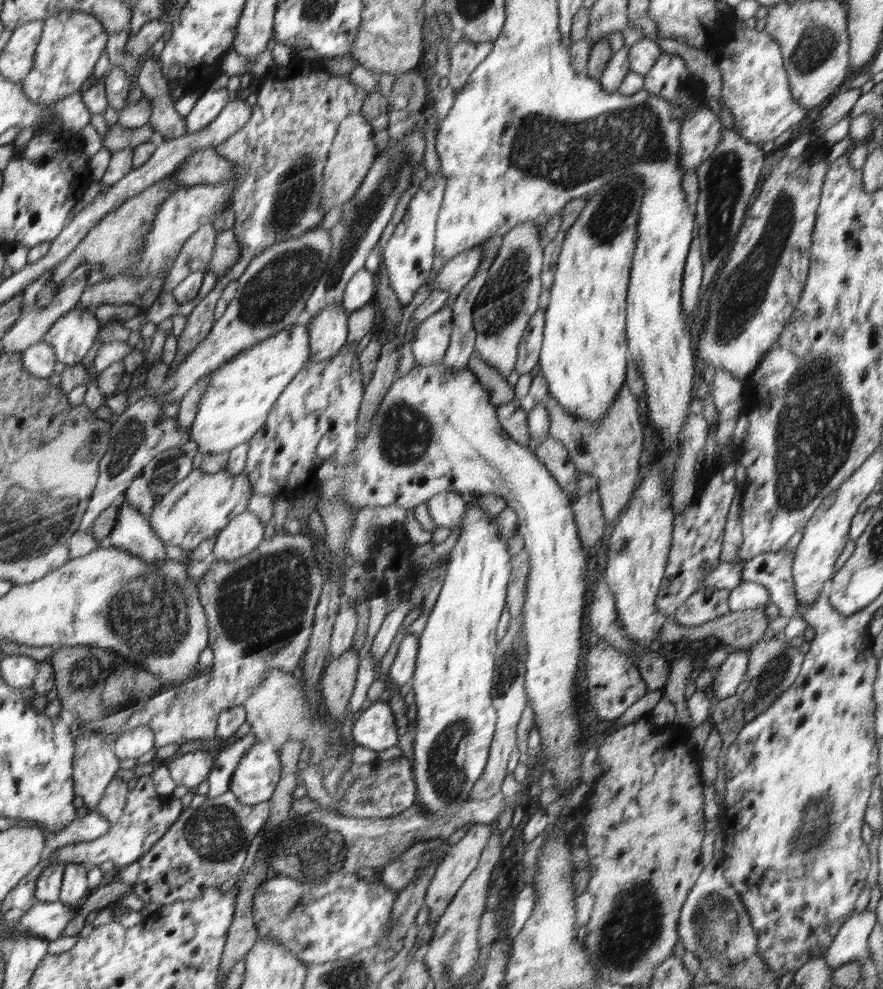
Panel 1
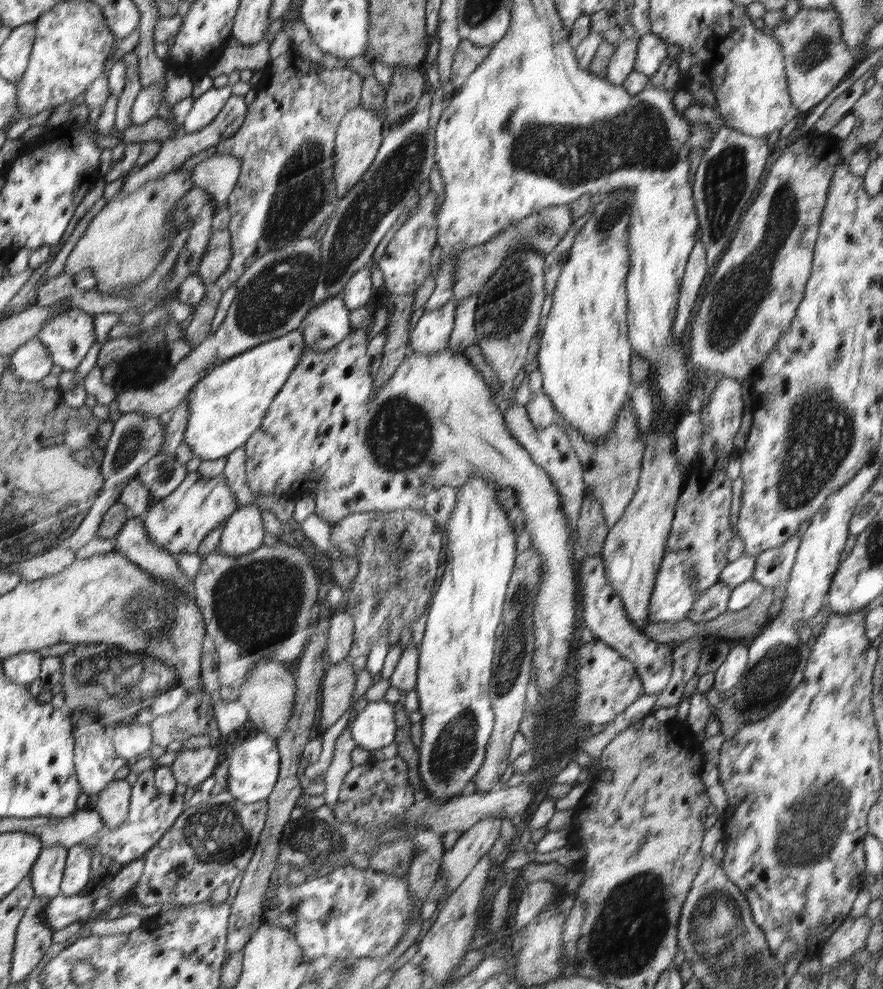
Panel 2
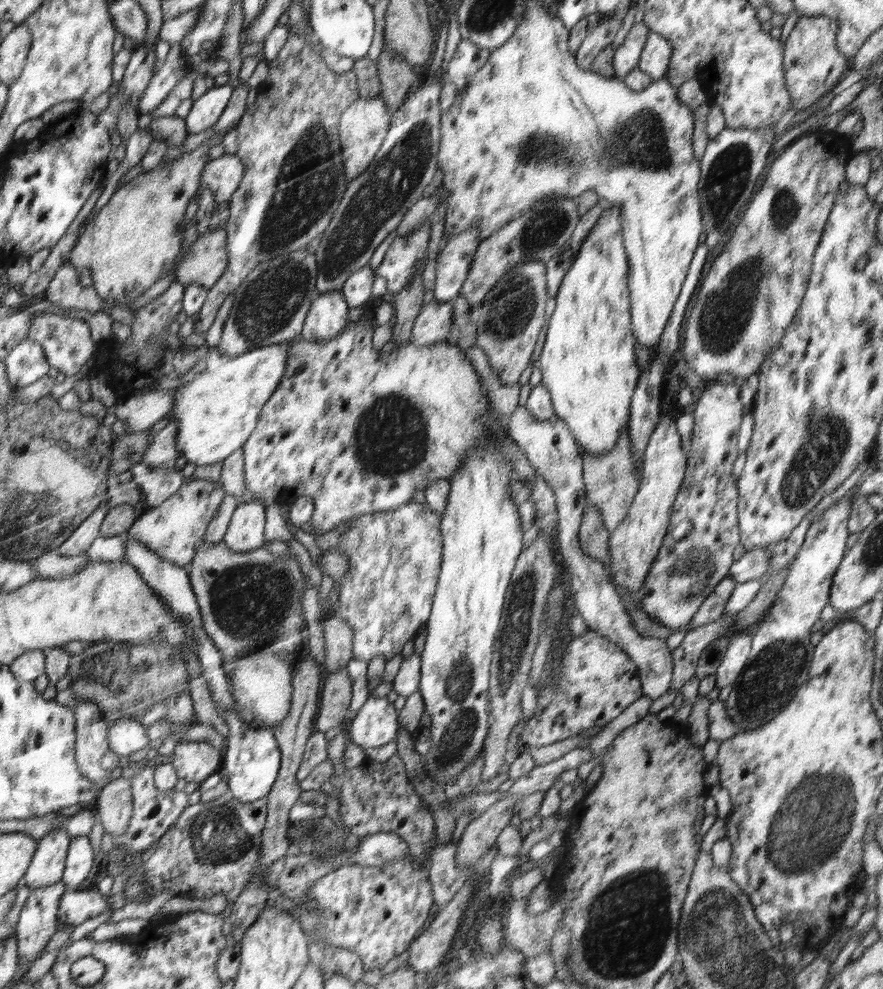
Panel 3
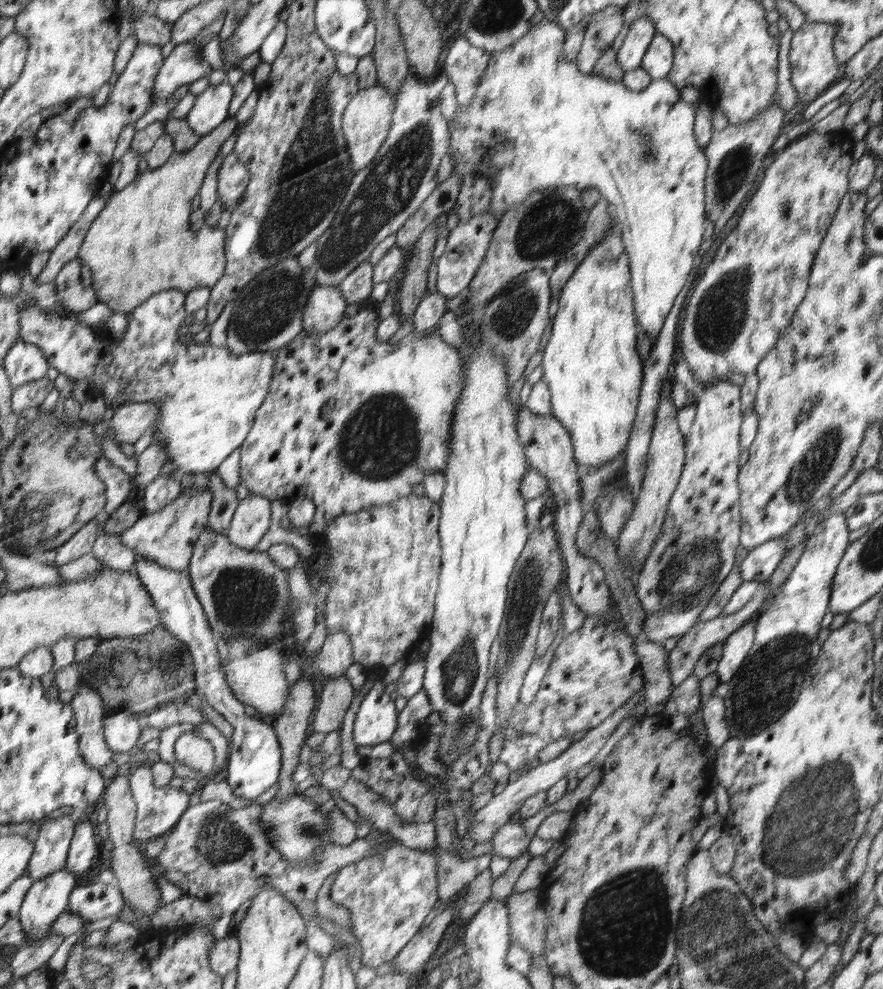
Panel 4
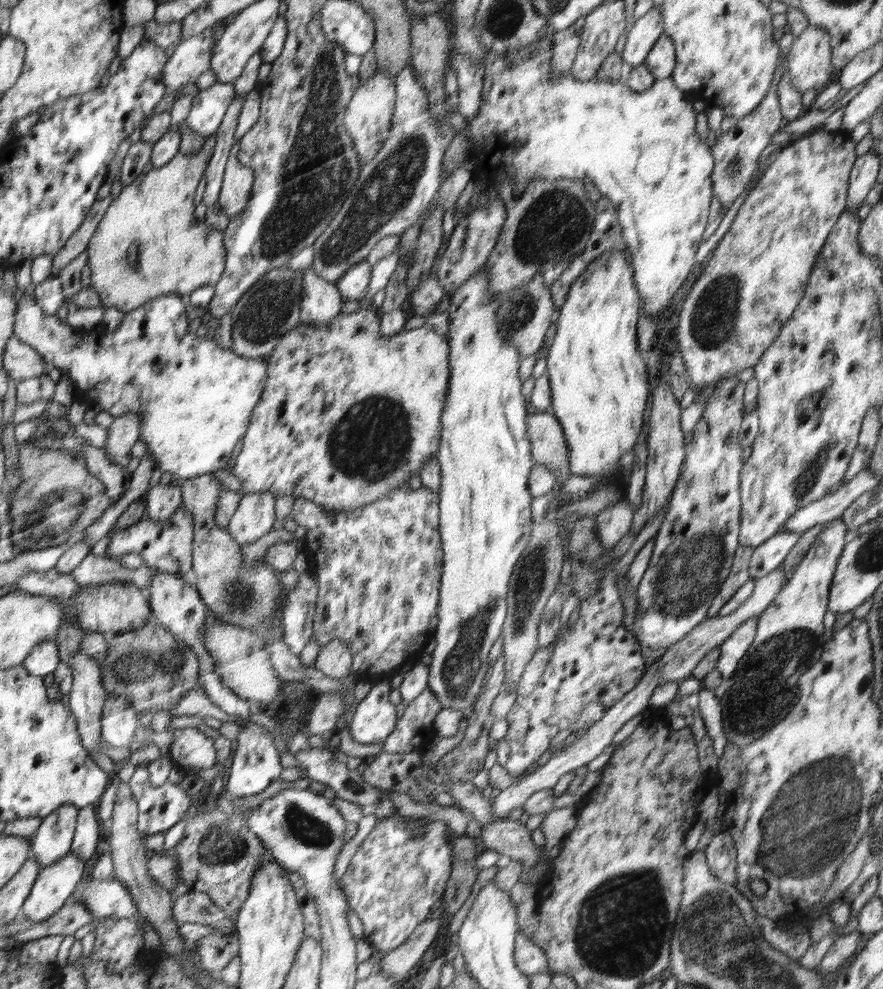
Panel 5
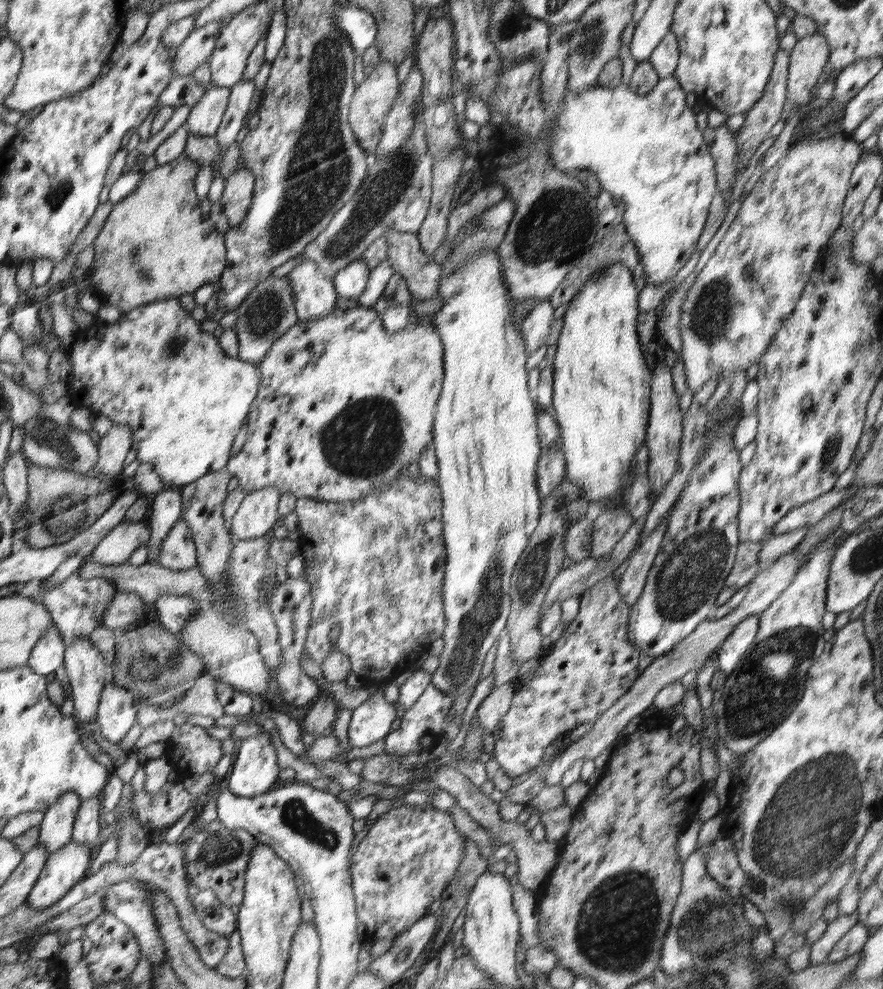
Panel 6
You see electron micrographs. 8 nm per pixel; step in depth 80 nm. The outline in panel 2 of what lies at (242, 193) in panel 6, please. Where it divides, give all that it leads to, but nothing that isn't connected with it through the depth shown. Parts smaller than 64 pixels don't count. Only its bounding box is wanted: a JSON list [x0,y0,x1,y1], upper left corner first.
[192,155,241,209]

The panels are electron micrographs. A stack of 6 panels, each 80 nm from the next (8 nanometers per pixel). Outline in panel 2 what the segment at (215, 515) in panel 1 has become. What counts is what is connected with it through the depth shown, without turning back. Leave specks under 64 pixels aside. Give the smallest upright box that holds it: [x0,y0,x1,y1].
[142,471,240,556]

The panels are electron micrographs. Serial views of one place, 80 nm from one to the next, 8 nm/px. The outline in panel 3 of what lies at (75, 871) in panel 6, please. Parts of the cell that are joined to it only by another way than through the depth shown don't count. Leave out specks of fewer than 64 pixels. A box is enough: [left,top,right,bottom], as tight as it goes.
[15,880,67,966]

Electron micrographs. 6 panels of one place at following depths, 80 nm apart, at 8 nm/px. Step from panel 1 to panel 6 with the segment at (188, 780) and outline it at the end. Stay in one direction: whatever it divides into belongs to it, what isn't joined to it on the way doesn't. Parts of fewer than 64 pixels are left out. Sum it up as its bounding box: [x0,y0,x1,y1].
[163,726,222,775]

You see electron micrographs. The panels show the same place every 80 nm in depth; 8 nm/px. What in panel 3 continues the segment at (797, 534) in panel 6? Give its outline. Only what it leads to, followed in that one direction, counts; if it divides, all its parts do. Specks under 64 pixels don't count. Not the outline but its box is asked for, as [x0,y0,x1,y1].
[729,547,770,584]

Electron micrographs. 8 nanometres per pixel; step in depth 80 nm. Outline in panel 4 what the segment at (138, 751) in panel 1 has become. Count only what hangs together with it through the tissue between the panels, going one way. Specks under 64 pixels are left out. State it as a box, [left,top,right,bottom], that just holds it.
[104,710,140,752]

